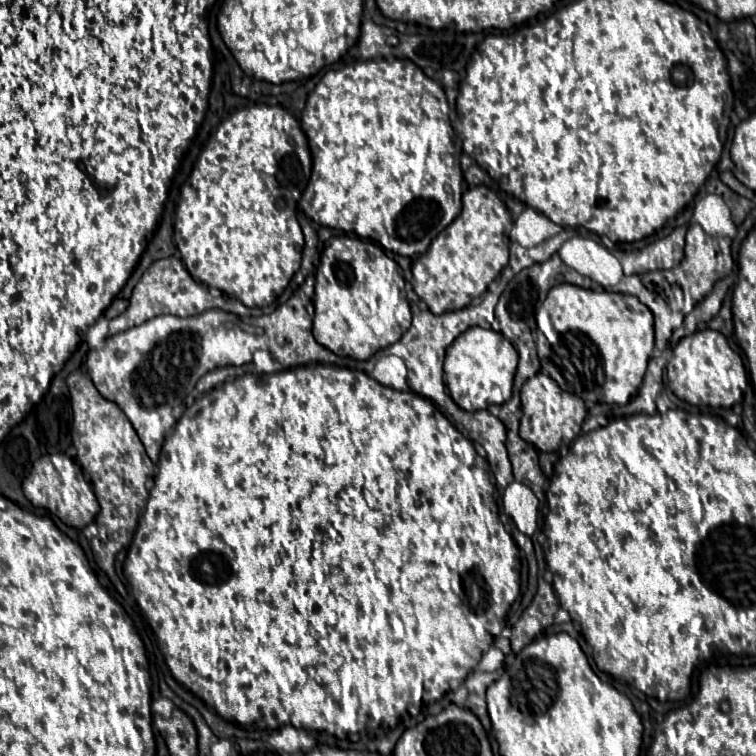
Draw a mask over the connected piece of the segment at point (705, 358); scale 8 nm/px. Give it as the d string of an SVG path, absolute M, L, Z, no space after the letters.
M701 330L679 340L667 364L667 380L671 392L695 406L723 406L729 408L743 399L747 390L747 372L743 360L731 350L727 338L717 330Z

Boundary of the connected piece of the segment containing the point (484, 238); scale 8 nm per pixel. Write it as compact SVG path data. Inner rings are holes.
M481 184L470 187L463 194L463 210L461 214L431 242L429 250L415 260L412 266L413 278L411 286L415 294L425 300L433 314L441 314L447 310L461 310L471 304L473 298L481 296L487 286L499 276L509 260L509 236L507 233L512 227L511 215L504 202L497 198L497 194L489 187Z

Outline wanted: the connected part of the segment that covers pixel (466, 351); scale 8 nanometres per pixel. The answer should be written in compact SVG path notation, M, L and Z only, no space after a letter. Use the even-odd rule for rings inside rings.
M469 328L447 350L445 356L445 382L453 402L467 412L485 410L491 404L503 404L511 398L513 376L517 372L519 354L509 340L495 330Z

